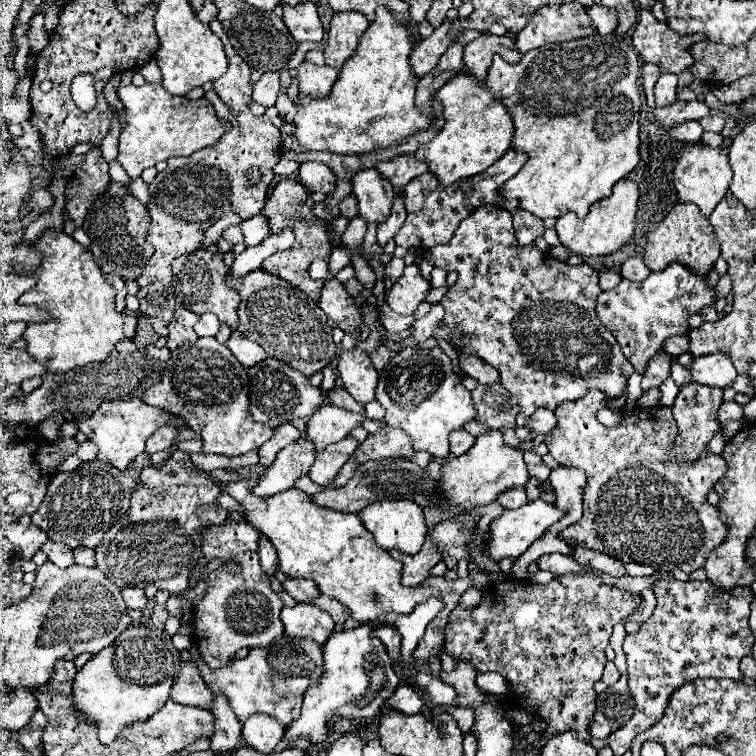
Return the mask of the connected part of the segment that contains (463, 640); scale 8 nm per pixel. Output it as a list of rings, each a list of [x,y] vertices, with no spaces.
[[[562,575],[548,585],[506,579],[490,587],[478,607],[456,607],[450,613],[444,649],[468,661],[478,673],[500,673],[510,687],[506,699],[546,721],[536,749],[564,729],[576,729],[582,741],[590,741],[588,725],[596,713],[594,683],[606,665],[604,649],[612,627],[634,613],[640,601],[640,595],[608,587],[594,575]]]

